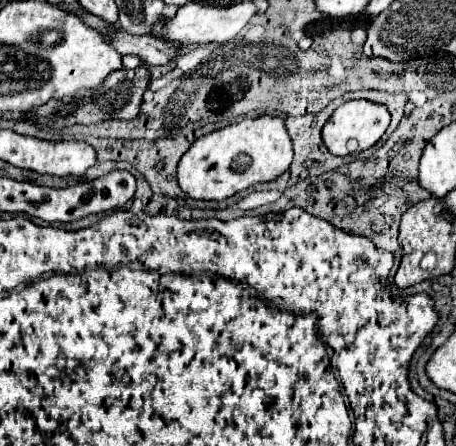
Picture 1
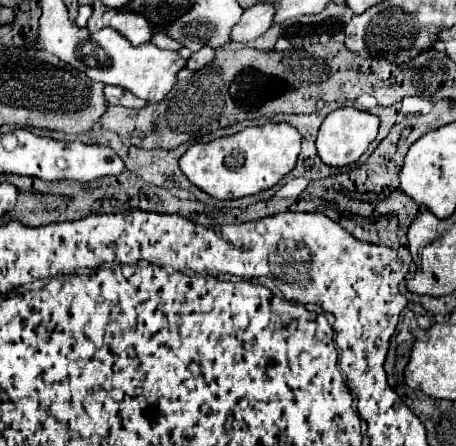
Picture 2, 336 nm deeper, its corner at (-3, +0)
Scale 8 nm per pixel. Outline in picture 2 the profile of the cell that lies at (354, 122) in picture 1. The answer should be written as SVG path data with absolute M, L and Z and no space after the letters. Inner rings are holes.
M339 108L339 110L331 112L319 128L319 134L315 140L317 154L323 160L323 164L327 164L327 166L333 166L333 168L349 166L349 164L357 162L359 156L369 148L369 144L377 136L377 130L379 130L377 116L363 112L363 110L357 110L357 108Z

